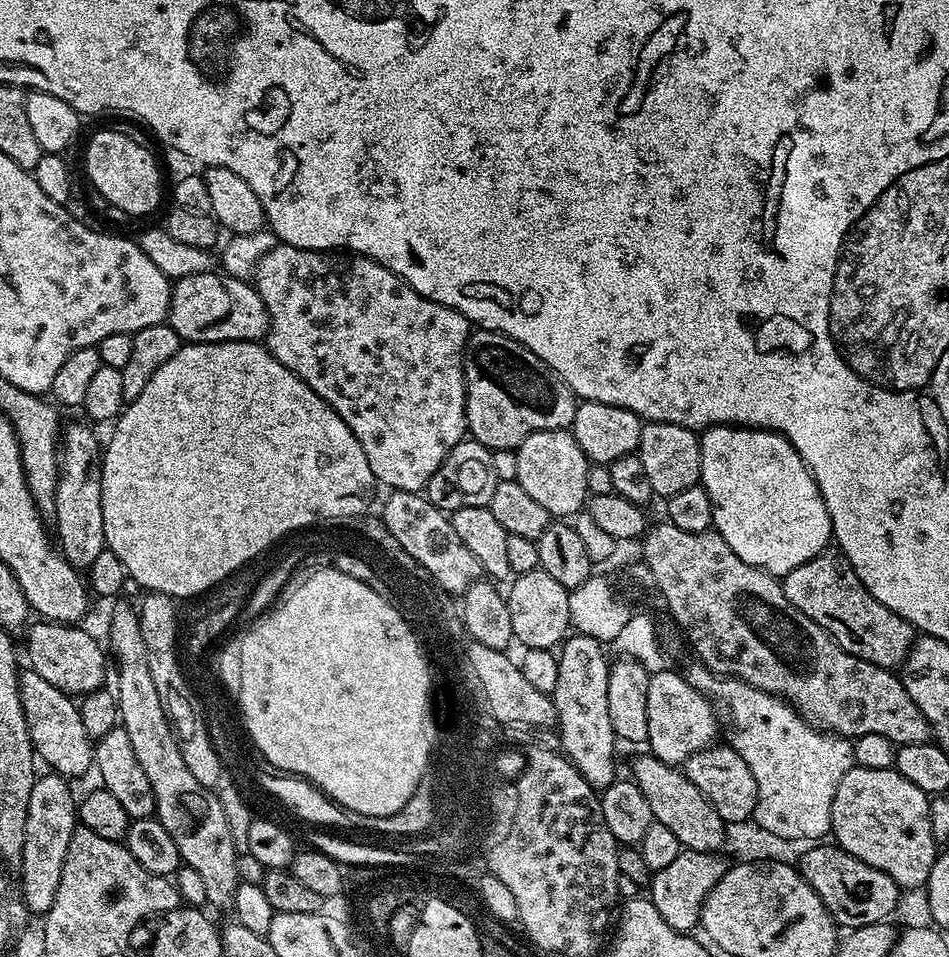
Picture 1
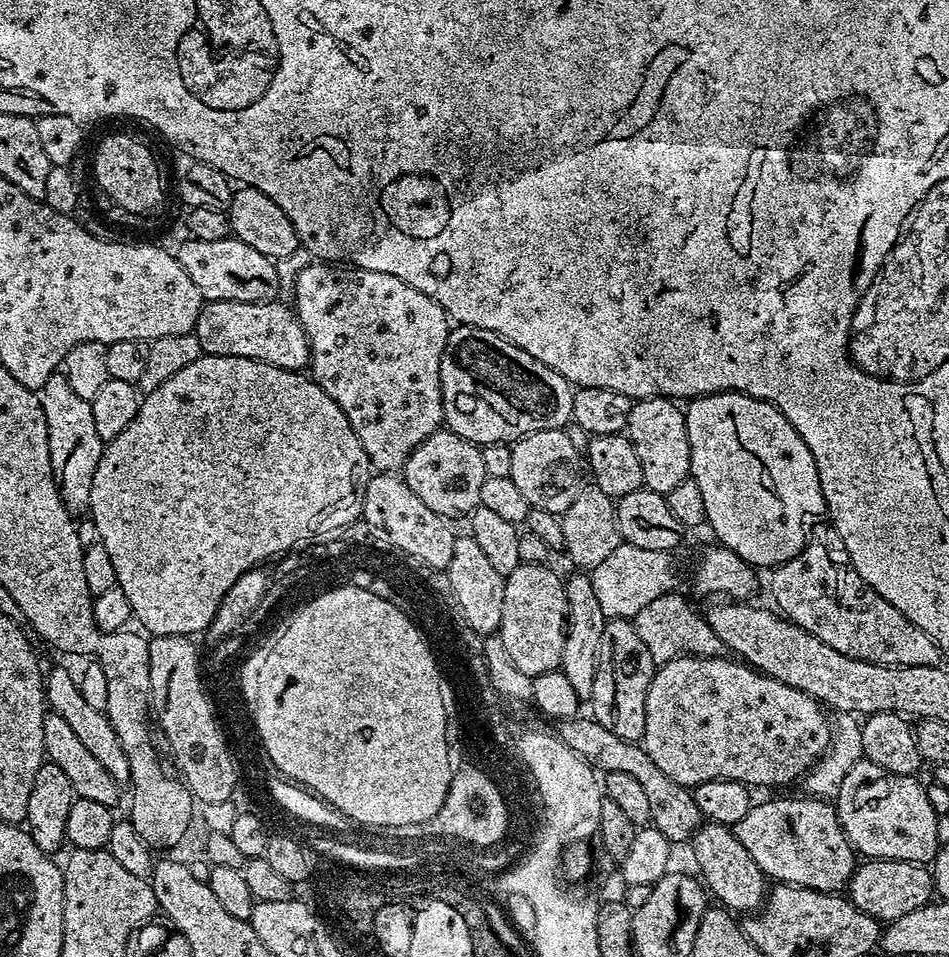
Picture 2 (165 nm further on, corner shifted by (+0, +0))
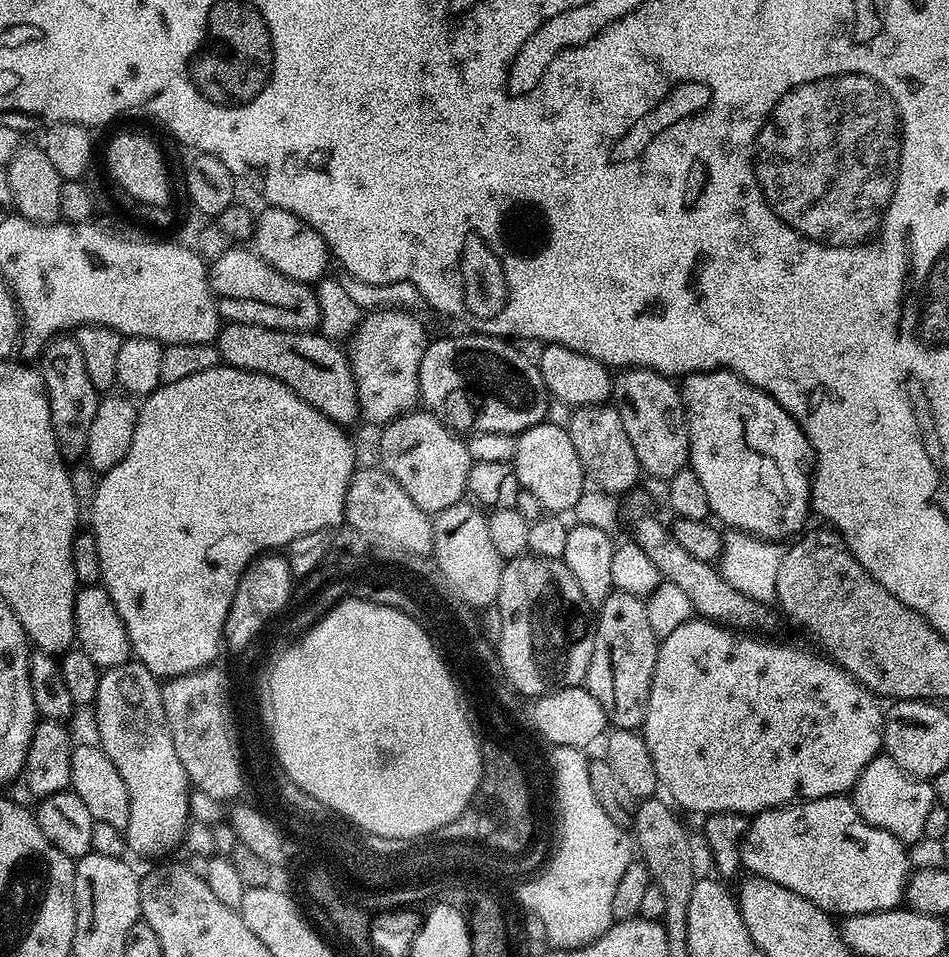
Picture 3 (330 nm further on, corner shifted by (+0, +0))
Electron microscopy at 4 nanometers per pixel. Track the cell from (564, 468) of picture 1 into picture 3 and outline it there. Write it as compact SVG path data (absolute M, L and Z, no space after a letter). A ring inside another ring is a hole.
M545 422L530 426L524 432L519 433L516 436L516 456L513 458L511 465L516 470L516 477L521 489L534 494L534 498L538 498L538 502L542 502L545 513L571 513L575 504L582 498L586 491L582 462L578 462L578 454L574 451L574 442L570 442L570 434L567 428L563 428L562 426L554 426Z

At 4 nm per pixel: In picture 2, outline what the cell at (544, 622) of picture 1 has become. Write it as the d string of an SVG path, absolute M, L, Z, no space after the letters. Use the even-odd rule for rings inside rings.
M520 564L504 581L506 598L502 598L502 622L499 635L502 646L510 653L514 666L527 676L537 676L557 671L562 662L564 631L568 629L568 599L564 593L564 580L556 572L551 572L548 564Z

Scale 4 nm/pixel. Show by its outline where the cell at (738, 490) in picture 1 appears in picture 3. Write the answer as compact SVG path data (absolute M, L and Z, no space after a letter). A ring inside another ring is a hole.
M717 370L715 372L692 372L690 375L683 377L683 379L679 381L678 387L680 389L680 397L682 398L682 402L684 403L684 417L688 419L688 451L690 453L690 466L694 470L694 474L698 474L699 480L702 481L702 487L706 489L706 499L708 499L708 501L710 502L710 510L712 511L712 516L715 517L715 519L720 519L721 522L719 521L719 523L721 525L729 524L726 525L729 529L735 530L737 532L747 532L752 536L760 537L764 541L784 542L789 538L795 537L797 533L799 533L801 529L805 527L805 525L803 526L804 519L806 519L807 516L810 516L812 481L814 479L814 453L812 451L812 444L806 438L806 434L804 433L804 431L802 431L798 426L798 422L796 421L796 419L794 419L794 417L792 417L790 414L786 414L786 410L782 410L782 406L778 406L778 402L774 398L770 398L768 395L766 395L765 392L763 392L762 390L758 390L755 386L753 386L753 384L746 383L743 378L736 375L736 373L734 372L726 372L723 370Z

